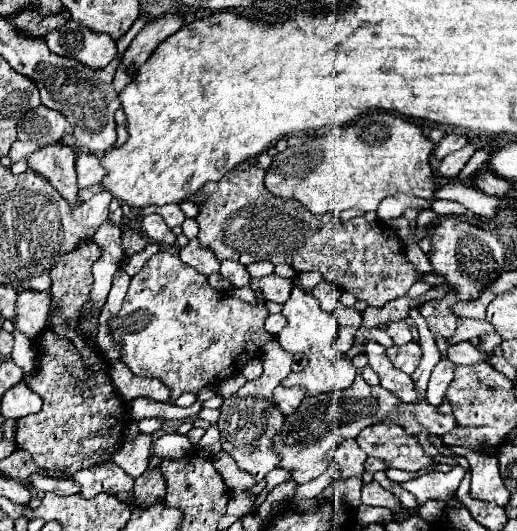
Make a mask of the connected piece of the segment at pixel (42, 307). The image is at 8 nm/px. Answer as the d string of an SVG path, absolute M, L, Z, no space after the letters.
M20 292L16 300L16 328L22 330L30 340L36 340L46 328L50 308L50 292Z

